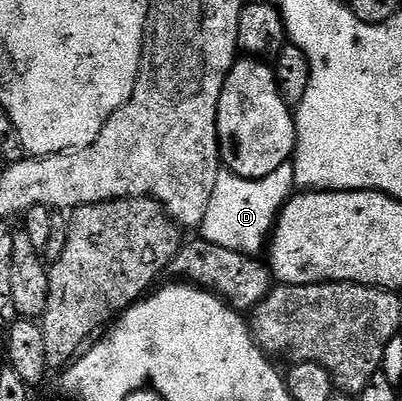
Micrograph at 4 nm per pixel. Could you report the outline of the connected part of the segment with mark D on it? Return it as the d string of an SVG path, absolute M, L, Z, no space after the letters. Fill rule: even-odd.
M292 164L279 167L279 171L271 171L271 175L254 181L222 171L219 179L215 179L215 192L211 195L211 203L207 203L200 236L219 247L231 247L231 251L260 254L270 240L278 213L294 189Z

